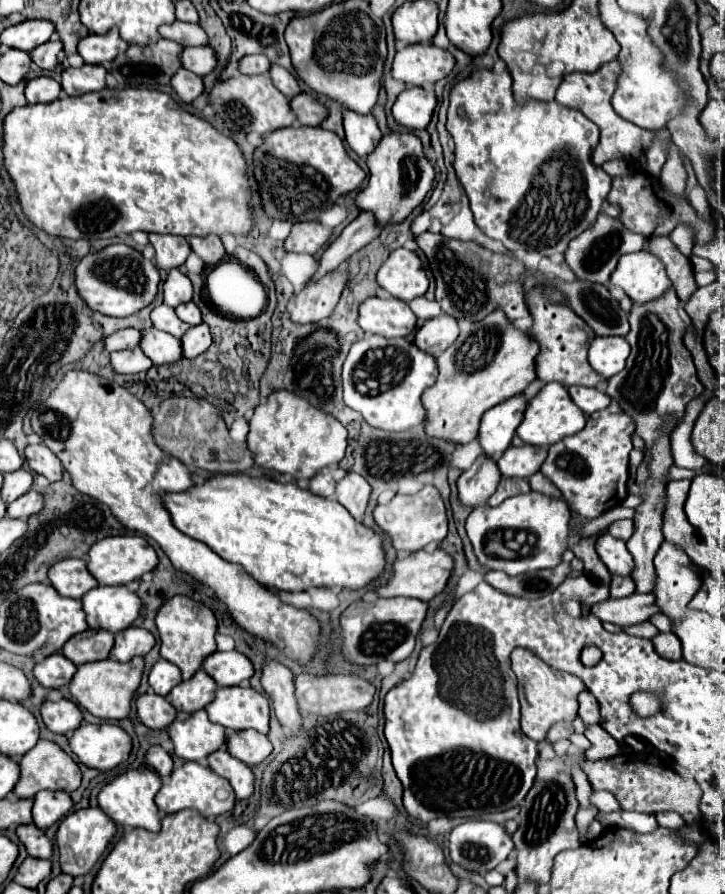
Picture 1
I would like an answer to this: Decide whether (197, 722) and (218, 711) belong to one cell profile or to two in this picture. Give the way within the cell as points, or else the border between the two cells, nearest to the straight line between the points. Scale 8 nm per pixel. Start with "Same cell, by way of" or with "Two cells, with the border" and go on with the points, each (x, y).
Two cells, with the border (205, 709), (207, 711), (208, 717), (213, 722), (215, 722), (215, 724), (220, 724), (221, 726), (224, 726), (228, 731)

